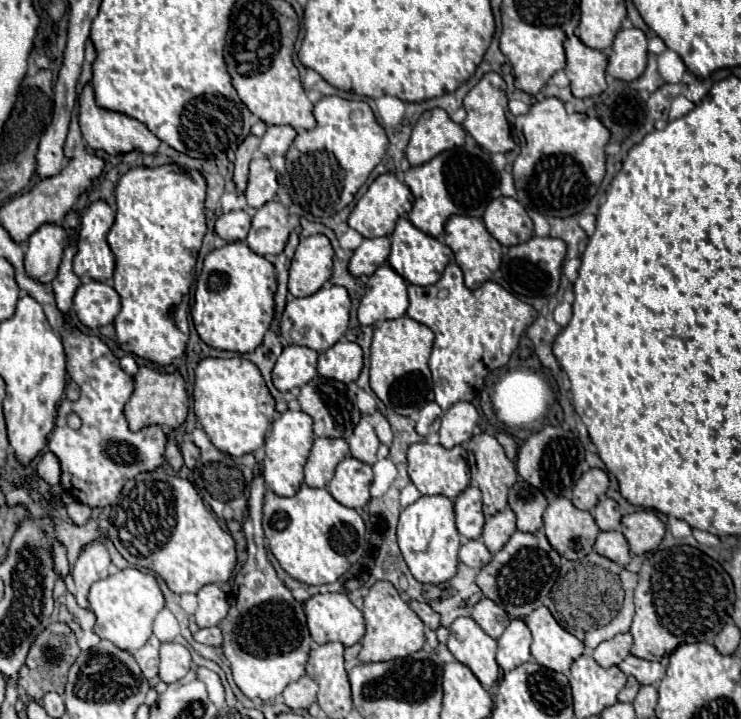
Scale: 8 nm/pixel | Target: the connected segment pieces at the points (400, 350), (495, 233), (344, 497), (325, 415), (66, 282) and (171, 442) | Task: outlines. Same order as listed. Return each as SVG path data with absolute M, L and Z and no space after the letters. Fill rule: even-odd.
M408 315L384 321L376 327L370 347L370 385L386 407L400 415L414 415L422 405L434 399L428 357L432 351L434 333L430 327L410 319Z
M512 197L494 199L484 213L486 229L504 247L528 241L534 235L534 225L526 209Z
M346 457L328 483L328 491L342 505L350 505L352 509L360 509L370 499L370 483L372 483L372 467L354 457Z
M316 375L304 387L300 387L298 403L304 413L314 419L314 435L318 437L342 437L348 439L354 431L354 425L360 421L360 409L356 405L356 395L340 381L326 379Z
M70 243L64 249L64 257L62 257L62 263L58 267L58 275L52 281L52 289L56 293L56 305L62 313L68 313L72 309L72 299L74 299L74 293L80 285L80 279L72 271L74 253L76 253L76 247L74 247L74 243Z
M166 437L166 461L174 471L180 471L180 467L184 465L180 447L178 447L176 439L172 439L172 437Z

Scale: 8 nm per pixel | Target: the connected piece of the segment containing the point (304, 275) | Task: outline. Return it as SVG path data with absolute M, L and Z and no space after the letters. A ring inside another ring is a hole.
M318 233L300 239L290 265L288 291L294 297L308 297L316 293L332 277L332 257L334 249L326 235Z

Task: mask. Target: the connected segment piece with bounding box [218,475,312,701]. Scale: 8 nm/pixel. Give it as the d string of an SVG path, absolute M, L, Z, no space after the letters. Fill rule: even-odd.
M258 475L252 481L248 519L242 525L248 541L248 559L234 579L236 589L232 593L234 597L230 613L218 623L224 633L224 655L230 661L234 683L252 701L272 701L288 683L298 681L298 677L304 675L308 653L312 649L310 631L306 649L306 617L302 605L292 597L290 589L280 581L274 567L266 559L262 533L262 495L264 479Z

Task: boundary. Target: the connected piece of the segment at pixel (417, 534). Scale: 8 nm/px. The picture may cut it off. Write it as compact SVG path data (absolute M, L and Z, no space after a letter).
M422 495L400 513L398 545L410 573L420 583L444 583L456 575L460 535L454 525L454 503L442 495Z

